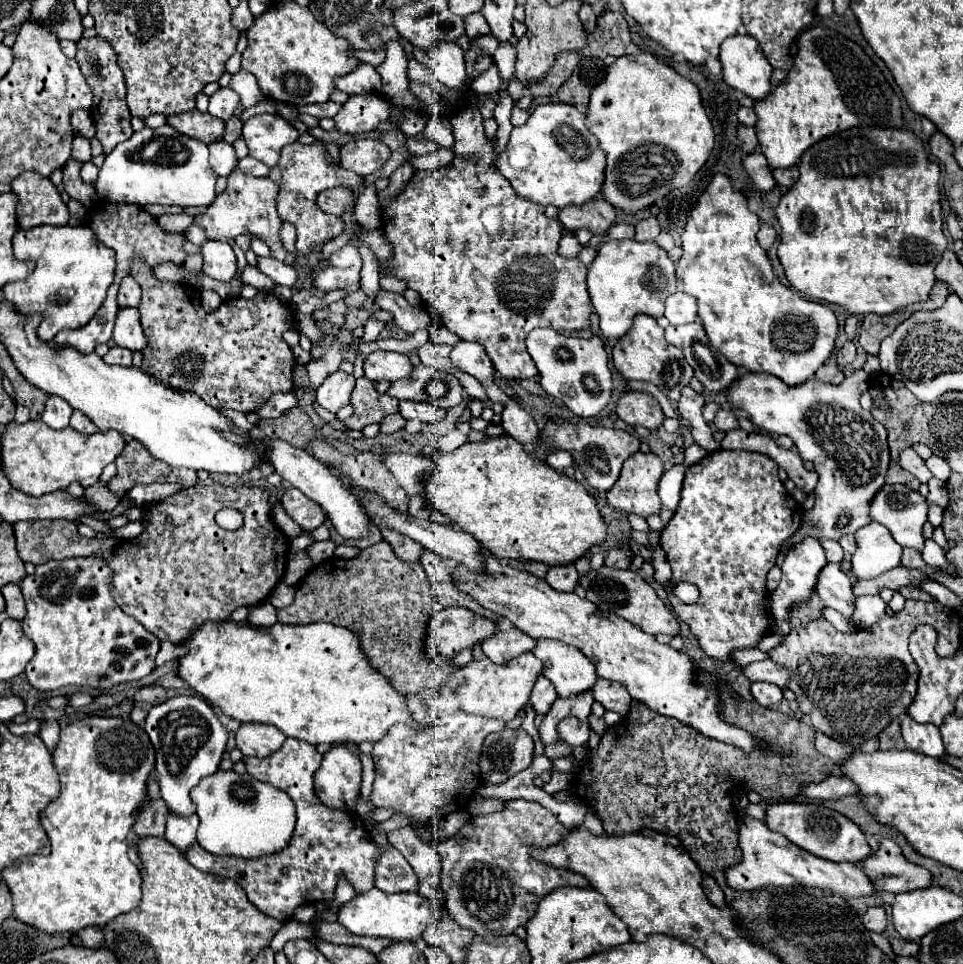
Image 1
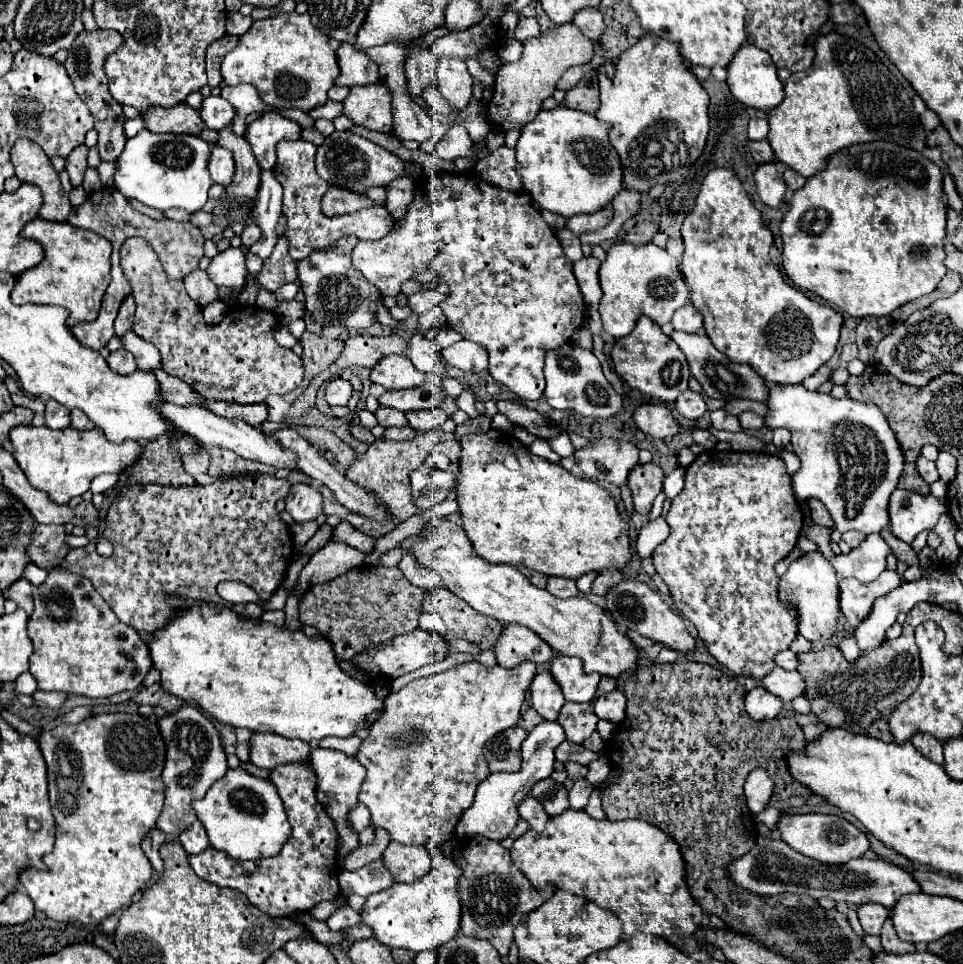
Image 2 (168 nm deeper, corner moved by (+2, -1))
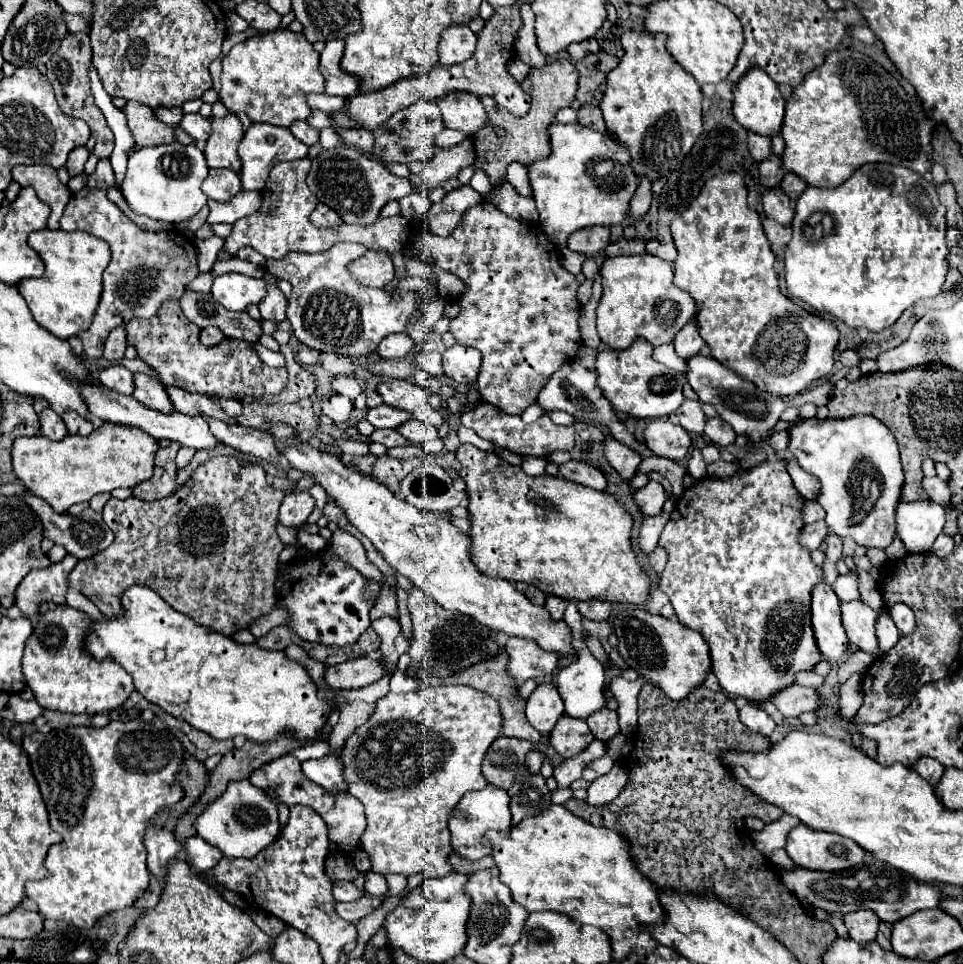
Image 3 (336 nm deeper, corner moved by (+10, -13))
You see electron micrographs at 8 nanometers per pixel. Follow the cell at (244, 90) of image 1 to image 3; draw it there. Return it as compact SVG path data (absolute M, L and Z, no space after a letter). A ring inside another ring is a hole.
M294 122L292 126L290 126L290 130L292 130L292 134L300 140L300 142L304 142L306 146L314 146L316 142L318 142L318 136L320 136L320 132L316 132L312 126L308 126L306 122Z

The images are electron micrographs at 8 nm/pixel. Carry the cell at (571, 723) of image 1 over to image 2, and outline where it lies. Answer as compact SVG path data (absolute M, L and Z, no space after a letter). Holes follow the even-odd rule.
M566 702L558 716L558 722L566 732L566 740L574 744L582 744L584 740L588 740L596 730L598 720L600 718L594 714L592 704L576 704L576 702Z

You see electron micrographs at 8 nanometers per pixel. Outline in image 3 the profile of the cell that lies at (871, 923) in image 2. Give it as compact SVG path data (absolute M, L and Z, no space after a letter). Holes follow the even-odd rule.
M858 910L852 914L844 914L844 924L850 938L854 938L856 942L872 942L876 938L880 918L872 910Z

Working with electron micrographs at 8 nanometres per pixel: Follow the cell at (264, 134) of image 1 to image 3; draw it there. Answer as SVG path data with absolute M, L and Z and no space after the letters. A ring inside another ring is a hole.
M262 122L252 124L238 144L238 156L242 160L240 180L242 180L244 190L262 190L272 166L276 166L278 162L284 162L284 160L300 160L306 154L308 154L308 146L302 144L298 138L294 138L294 134L288 128L262 124Z

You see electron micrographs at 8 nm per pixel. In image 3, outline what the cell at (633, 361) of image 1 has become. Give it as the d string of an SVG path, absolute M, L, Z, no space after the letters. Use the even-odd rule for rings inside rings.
M638 338L628 350L602 350L596 356L596 386L610 400L614 412L624 412L634 418L664 418L680 408L684 402L680 372L672 372L652 358L652 344Z

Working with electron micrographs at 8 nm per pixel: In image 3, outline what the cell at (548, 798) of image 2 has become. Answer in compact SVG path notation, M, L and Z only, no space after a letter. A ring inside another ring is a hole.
M500 736L492 742L492 746L488 748L484 762L482 762L482 774L486 778L488 784L502 788L508 792L510 796L510 812L512 812L512 824L522 822L528 816L536 816L538 812L546 810L552 802L550 802L550 790L544 782L544 778L540 774L532 774L530 770L526 770L526 756L532 750L544 750L542 744L532 744L526 740L518 740L518 738L508 738L508 736ZM540 788L540 798L532 798Z

